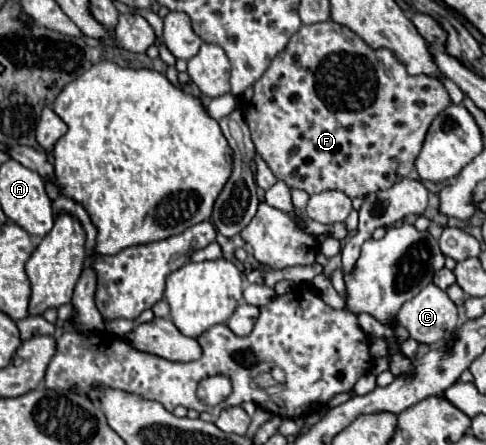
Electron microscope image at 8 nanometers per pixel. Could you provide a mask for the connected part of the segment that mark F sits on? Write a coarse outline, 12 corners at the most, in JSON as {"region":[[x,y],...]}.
{"region":[[335,23],[253,85],[257,153],[351,199],[409,177],[451,99]]}

